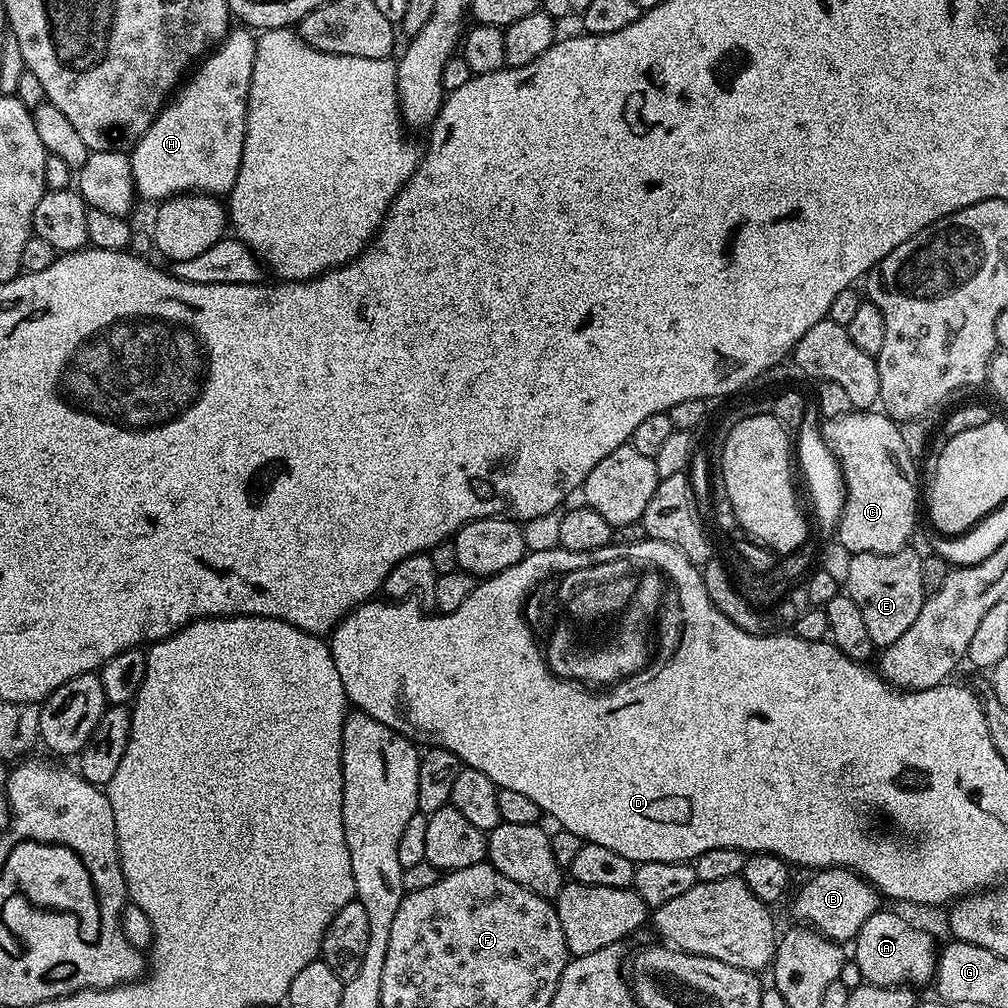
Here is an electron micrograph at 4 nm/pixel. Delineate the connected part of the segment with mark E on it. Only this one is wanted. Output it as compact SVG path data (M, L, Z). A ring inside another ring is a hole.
M906 547L894 554L858 552L850 558L850 570L842 584L846 594L858 602L873 645L887 646L902 638L914 618L918 618L918 610L922 610L926 599L924 564L919 554L912 551L911 547Z

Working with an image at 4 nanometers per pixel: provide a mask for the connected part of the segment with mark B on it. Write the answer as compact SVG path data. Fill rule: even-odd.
M825 868L817 871L800 889L792 900L792 912L801 925L815 928L828 940L853 941L862 922L870 918L882 903L875 888L862 876L846 868Z

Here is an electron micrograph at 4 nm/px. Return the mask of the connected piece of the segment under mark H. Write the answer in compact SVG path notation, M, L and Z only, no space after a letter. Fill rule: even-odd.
M233 27L222 43L217 44L203 57L199 67L183 81L179 91L160 109L156 121L140 135L130 152L132 181L141 201L163 202L170 196L185 194L207 194L220 198L232 191L242 162L248 117L248 91L255 53L256 36L247 27Z

